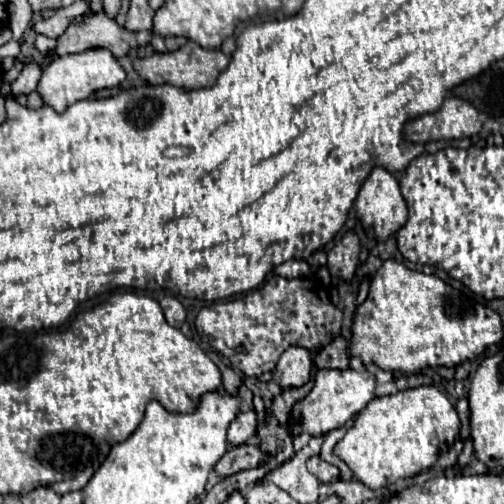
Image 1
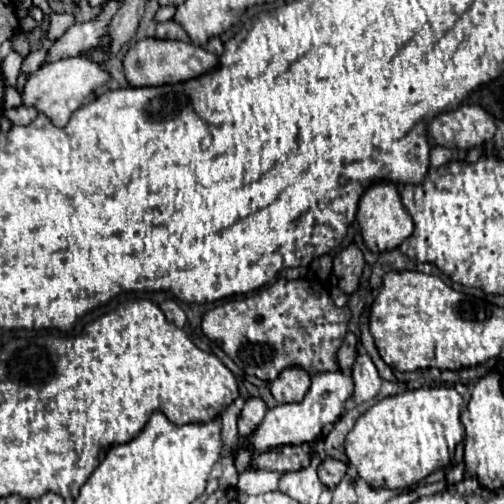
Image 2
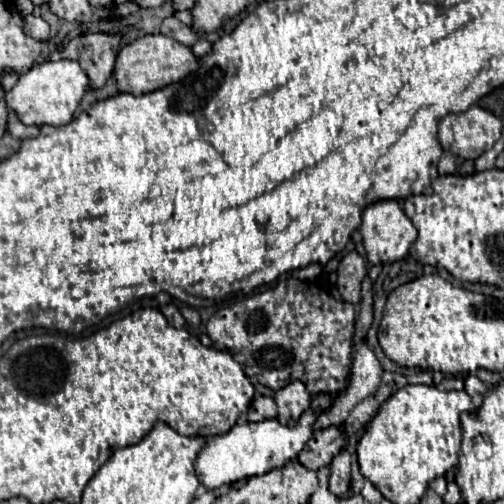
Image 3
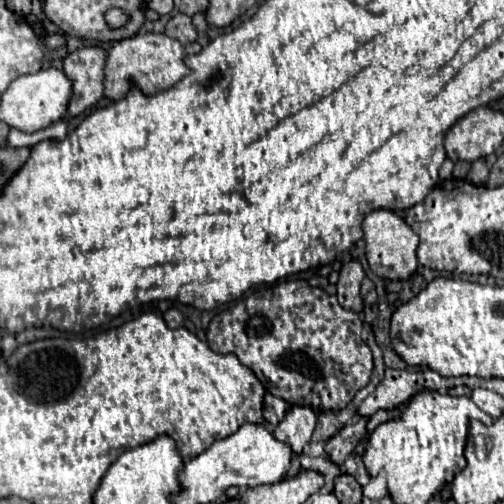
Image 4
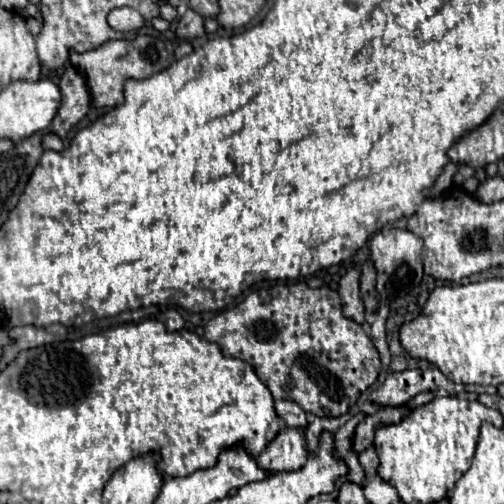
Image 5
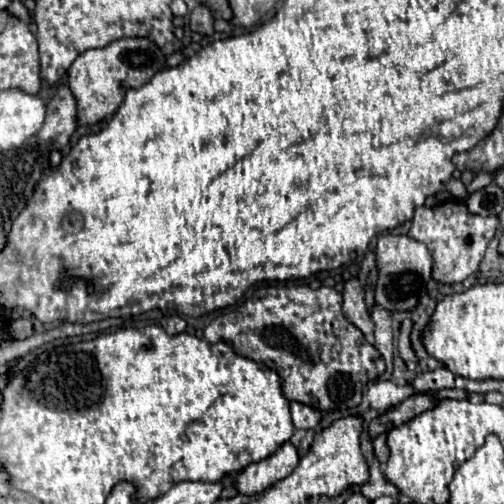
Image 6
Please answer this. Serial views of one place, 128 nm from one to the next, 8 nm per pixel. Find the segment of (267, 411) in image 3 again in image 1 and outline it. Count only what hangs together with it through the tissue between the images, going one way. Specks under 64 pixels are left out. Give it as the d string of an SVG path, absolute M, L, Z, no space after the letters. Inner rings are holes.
M238 412L238 416L232 420L228 428L228 444L240 446L246 444L256 434L256 414L250 412Z

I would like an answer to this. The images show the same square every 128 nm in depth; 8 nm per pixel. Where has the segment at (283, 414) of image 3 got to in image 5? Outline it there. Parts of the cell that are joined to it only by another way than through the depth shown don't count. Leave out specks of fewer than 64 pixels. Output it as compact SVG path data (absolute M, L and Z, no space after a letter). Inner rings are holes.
M284 428L278 436L260 452L258 464L268 472L288 472L300 470L308 460L304 430L300 428Z

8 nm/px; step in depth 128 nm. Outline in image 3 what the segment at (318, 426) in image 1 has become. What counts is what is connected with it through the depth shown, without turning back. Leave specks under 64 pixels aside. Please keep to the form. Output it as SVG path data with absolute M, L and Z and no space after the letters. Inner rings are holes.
M320 392L320 396L312 398L310 408L304 410L302 416L298 418L298 422L294 422L292 426L280 424L278 418L262 420L262 422L240 422L240 424L232 426L224 436L216 436L214 440L210 440L208 446L200 452L200 456L196 460L196 474L198 474L200 482L208 490L214 490L220 486L234 484L242 478L260 476L272 468L284 466L286 462L296 458L300 448L304 448L304 444L310 440L310 436L314 432L312 428L314 428L316 418L322 412L326 412L330 406L332 406L332 396ZM264 438L268 438L268 442Z

